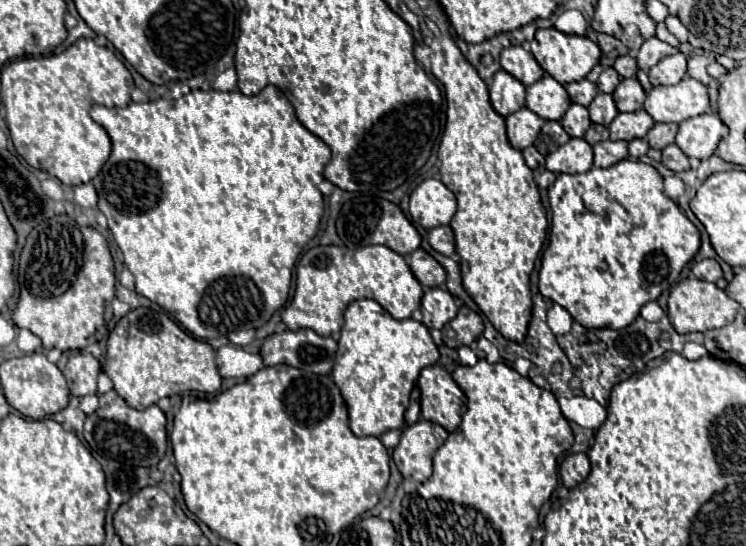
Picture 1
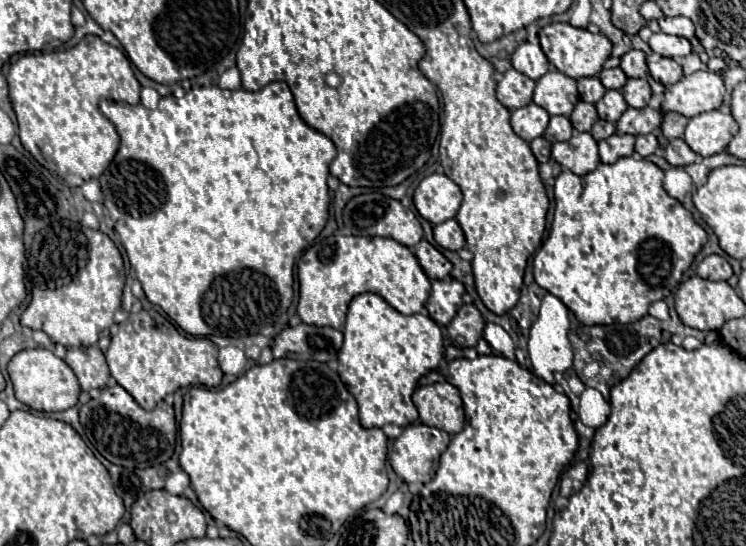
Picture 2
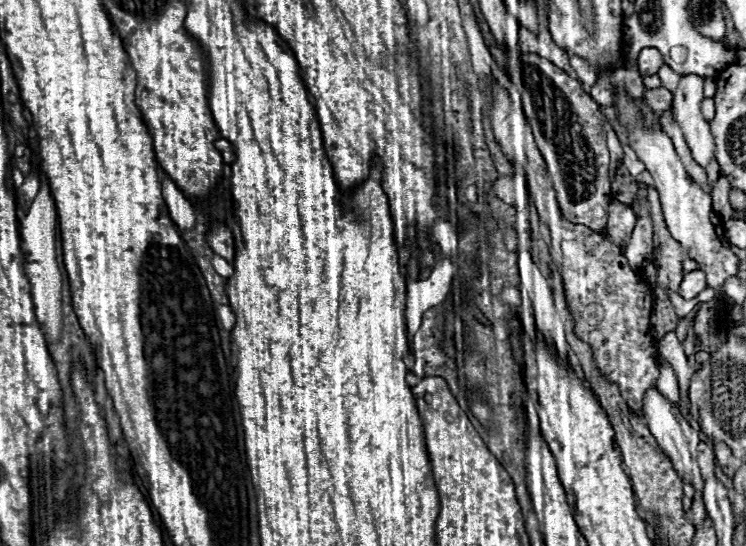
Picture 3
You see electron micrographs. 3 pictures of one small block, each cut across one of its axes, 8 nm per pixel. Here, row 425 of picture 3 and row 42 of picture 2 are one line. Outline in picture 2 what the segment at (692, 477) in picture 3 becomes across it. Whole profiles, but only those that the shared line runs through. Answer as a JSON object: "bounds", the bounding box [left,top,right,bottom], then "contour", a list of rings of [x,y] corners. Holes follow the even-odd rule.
{"bounds":[648,32,690,58],"contour":[[[658,32],[658,34],[652,34],[652,38],[648,40],[648,46],[660,54],[660,56],[666,56],[666,58],[682,58],[682,56],[688,56],[690,54],[690,42],[686,38],[680,38],[680,36],[670,36],[670,34],[664,34],[664,32]]]}

